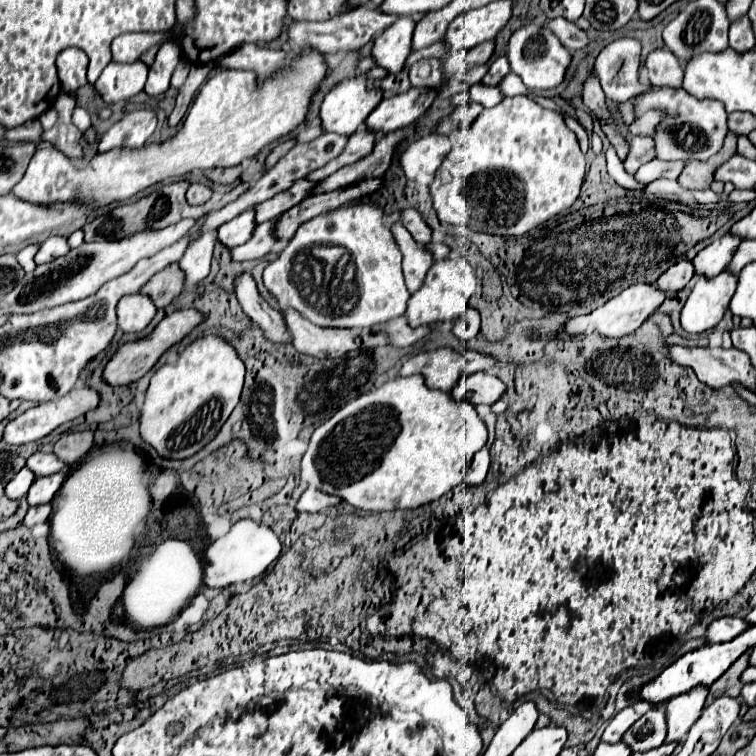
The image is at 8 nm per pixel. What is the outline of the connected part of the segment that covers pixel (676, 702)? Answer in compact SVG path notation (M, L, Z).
M695 687L695 691L687 691L683 695L677 695L667 703L665 715L667 715L667 737L665 743L679 741L685 737L685 733L691 729L691 725L701 717L701 709L707 697L707 687Z

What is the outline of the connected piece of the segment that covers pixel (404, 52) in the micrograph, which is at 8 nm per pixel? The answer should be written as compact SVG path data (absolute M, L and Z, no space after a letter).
M399 17L393 25L383 29L373 43L373 57L391 73L399 73L407 55L411 53L411 35L415 21L411 17Z

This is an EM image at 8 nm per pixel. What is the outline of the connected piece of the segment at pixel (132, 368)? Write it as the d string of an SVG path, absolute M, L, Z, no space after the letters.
M195 309L173 311L173 313L167 315L147 337L137 339L137 341L123 343L123 345L115 351L115 355L107 361L107 365L105 365L105 369L103 369L103 375L101 375L103 381L105 381L107 385L117 387L117 385L129 385L129 383L141 379L173 343L177 343L177 341L181 341L185 335L189 335L191 329L197 327L201 321L203 321L203 315L201 315L199 311L195 311Z

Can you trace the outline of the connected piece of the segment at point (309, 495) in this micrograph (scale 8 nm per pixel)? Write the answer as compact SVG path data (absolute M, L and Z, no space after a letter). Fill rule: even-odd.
M307 489L301 499L297 501L297 511L307 511L307 513L319 513L327 511L333 505L339 505L341 499L335 495L327 495L319 489Z

